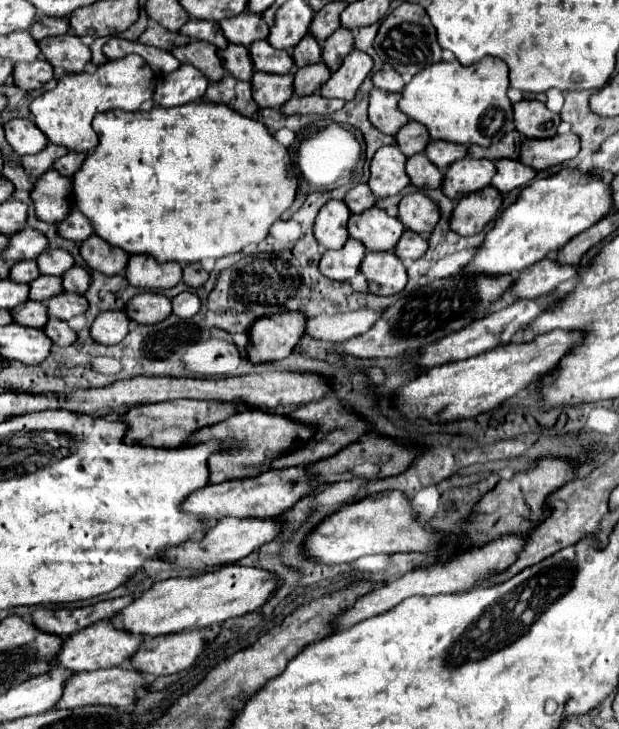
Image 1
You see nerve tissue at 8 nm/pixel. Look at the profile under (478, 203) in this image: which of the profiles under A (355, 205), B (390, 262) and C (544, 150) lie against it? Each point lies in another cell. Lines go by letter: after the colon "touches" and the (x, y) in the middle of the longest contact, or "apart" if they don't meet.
A: apart
B: apart
C: apart

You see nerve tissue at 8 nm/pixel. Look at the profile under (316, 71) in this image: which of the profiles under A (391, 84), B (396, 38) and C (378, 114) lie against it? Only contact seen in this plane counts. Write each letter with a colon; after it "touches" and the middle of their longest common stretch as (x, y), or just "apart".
A: apart
B: apart
C: apart

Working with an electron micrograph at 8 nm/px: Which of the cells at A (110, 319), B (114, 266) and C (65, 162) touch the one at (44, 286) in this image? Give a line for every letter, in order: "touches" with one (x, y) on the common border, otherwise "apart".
A: apart
B: apart
C: apart

